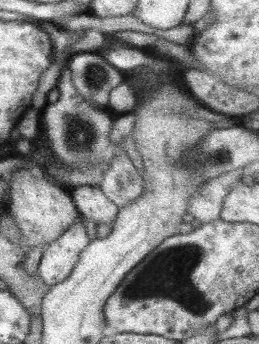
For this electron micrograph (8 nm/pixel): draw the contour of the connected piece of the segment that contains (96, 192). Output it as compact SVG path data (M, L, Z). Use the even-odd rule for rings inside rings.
M78 186L69 191L80 217L98 223L111 223L116 217L118 207L110 202L98 187Z

